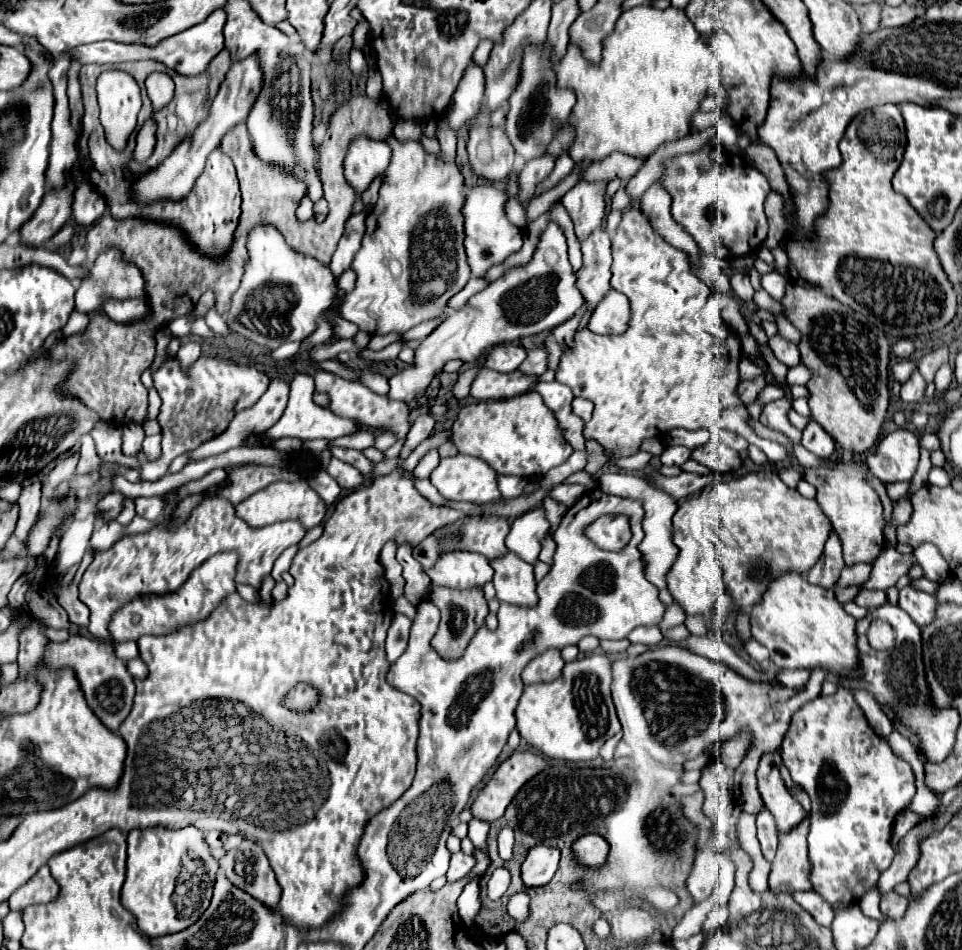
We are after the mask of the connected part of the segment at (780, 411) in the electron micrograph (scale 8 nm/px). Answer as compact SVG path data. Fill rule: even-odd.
M781 397L781 399L771 401L771 403L765 405L759 421L761 421L765 427L775 429L775 431L781 431L781 433L787 435L791 441L799 443L799 441L801 441L801 431L795 429L795 427L791 425L791 421L787 419L789 409L791 409L789 397Z

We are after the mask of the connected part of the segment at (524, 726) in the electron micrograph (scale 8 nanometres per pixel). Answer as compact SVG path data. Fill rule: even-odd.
M599 653L587 655L583 659L565 663L561 677L549 683L537 683L537 685L527 685L519 705L515 711L516 729L521 735L521 739L527 741L527 745L535 747L543 755L551 759L565 759L565 761L587 761L599 757L601 745L613 737L617 731L621 731L621 723L615 713L615 705L611 699L611 659Z

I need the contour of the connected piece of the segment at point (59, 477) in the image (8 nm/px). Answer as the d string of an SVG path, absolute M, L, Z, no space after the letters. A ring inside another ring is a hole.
M71 453L65 459L59 459L57 467L49 473L47 481L43 483L43 499L49 499L49 497L53 497L57 493L59 485L73 475L77 463L79 463L79 453Z

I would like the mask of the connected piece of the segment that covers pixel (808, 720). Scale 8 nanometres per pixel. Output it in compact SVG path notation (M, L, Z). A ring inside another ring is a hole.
M841 685L833 695L821 695L815 701L805 703L791 717L785 743L781 745L781 757L793 781L807 791L813 803L807 835L813 889L821 893L829 905L839 901L857 903L893 861L891 825L895 815L905 809L915 795L915 773L911 765L893 753L887 739L873 731L865 713L855 703L853 691Z

